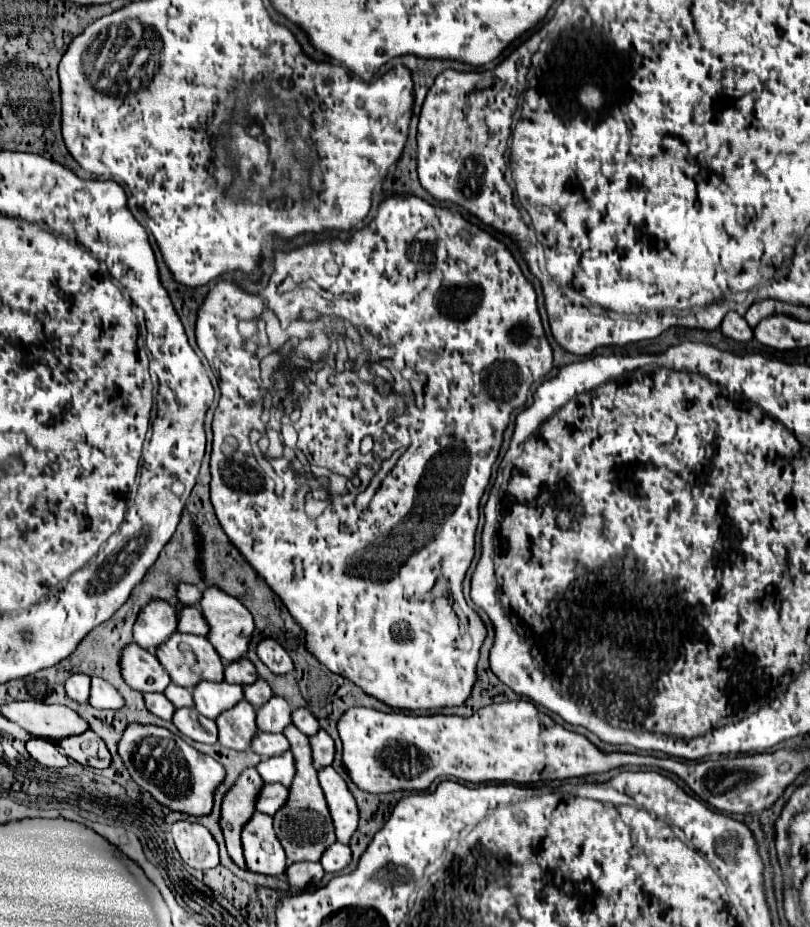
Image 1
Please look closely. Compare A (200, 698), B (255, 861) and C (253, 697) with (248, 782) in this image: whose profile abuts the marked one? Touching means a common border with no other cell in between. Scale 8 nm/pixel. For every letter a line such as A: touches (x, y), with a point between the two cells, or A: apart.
A: apart
B: touches (240, 840)
C: apart

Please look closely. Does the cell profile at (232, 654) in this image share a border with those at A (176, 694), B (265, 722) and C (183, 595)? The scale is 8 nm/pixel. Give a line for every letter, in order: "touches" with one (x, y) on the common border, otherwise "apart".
A: apart
B: apart
C: touches (200, 596)

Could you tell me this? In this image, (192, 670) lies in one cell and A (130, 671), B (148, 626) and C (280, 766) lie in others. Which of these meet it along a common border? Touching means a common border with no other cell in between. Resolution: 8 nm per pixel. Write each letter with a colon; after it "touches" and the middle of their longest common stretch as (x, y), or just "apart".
A: touches (162, 666)
B: touches (164, 640)
C: apart

